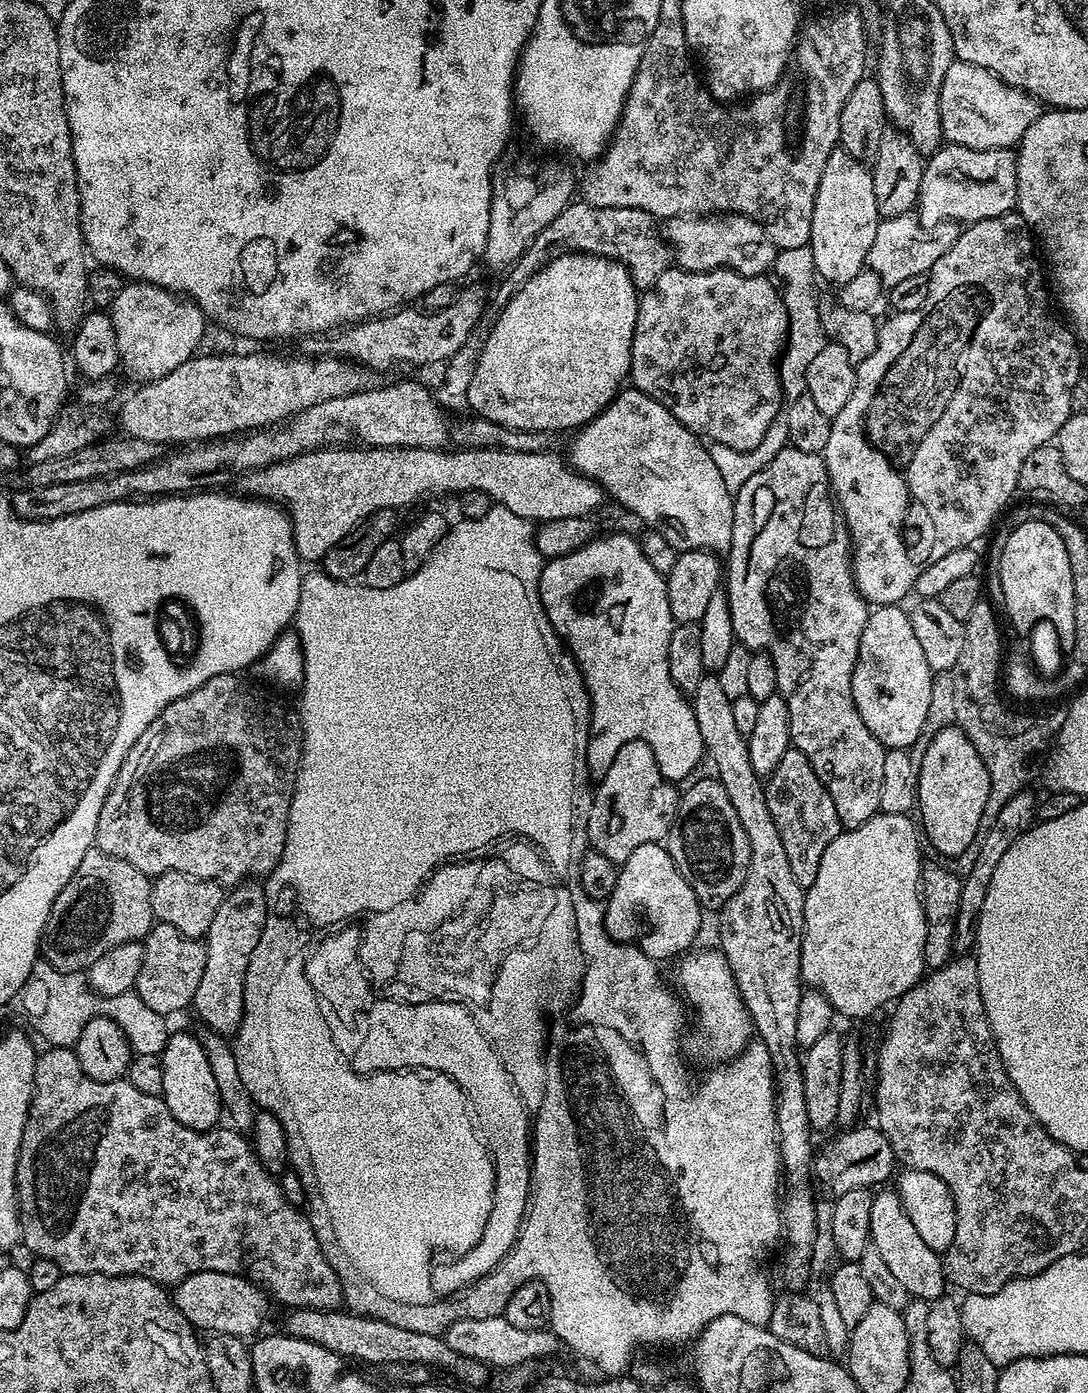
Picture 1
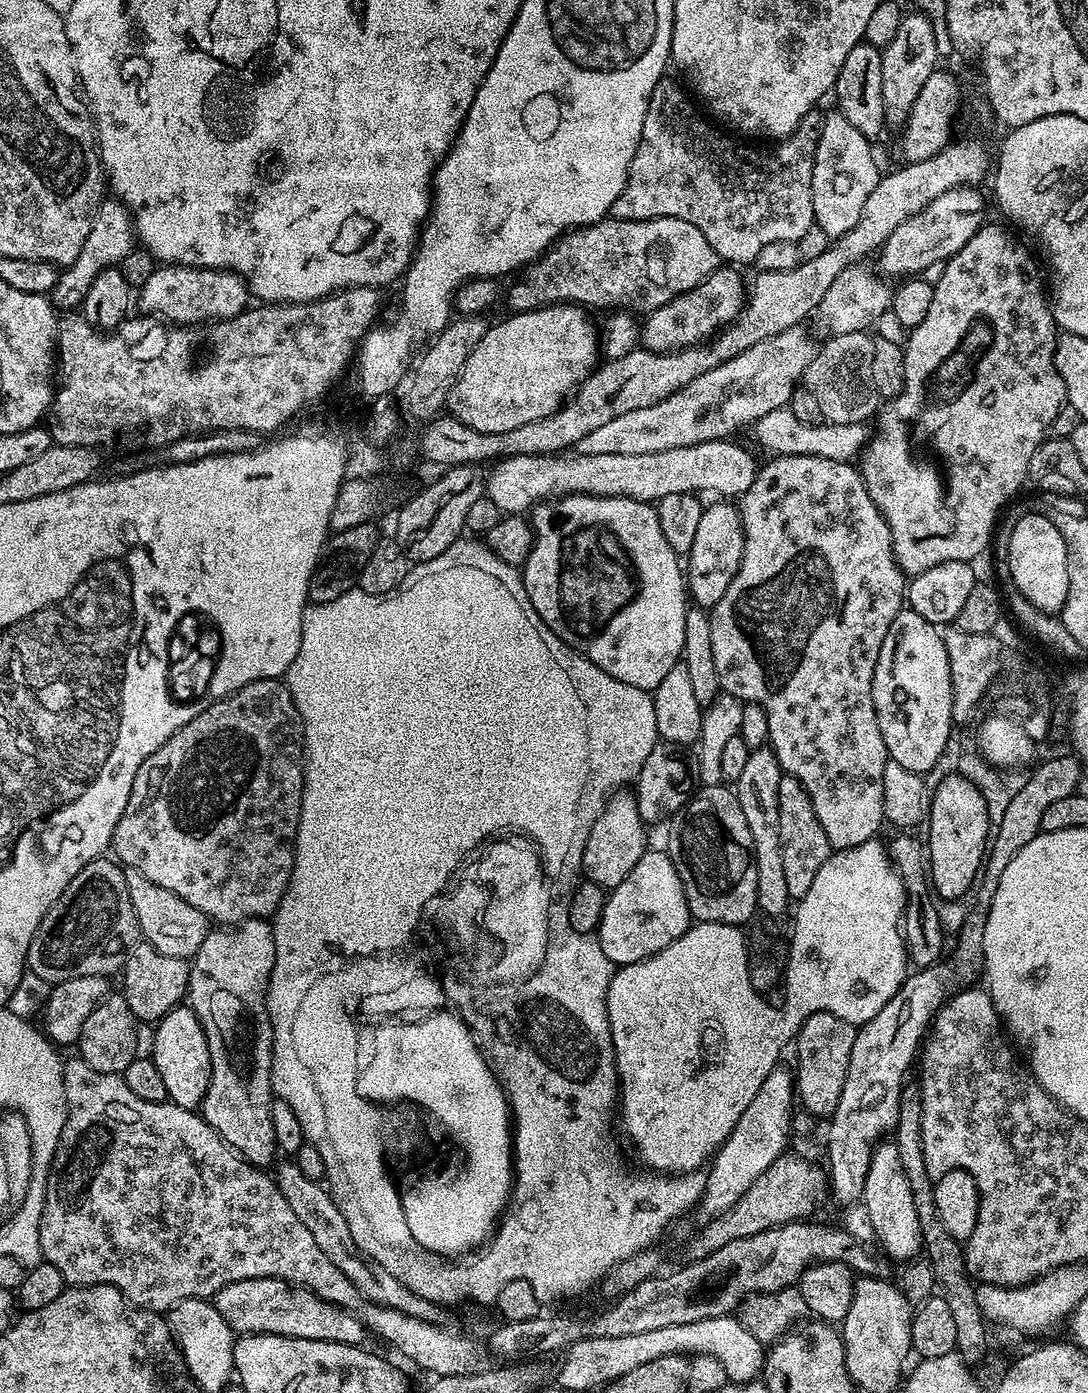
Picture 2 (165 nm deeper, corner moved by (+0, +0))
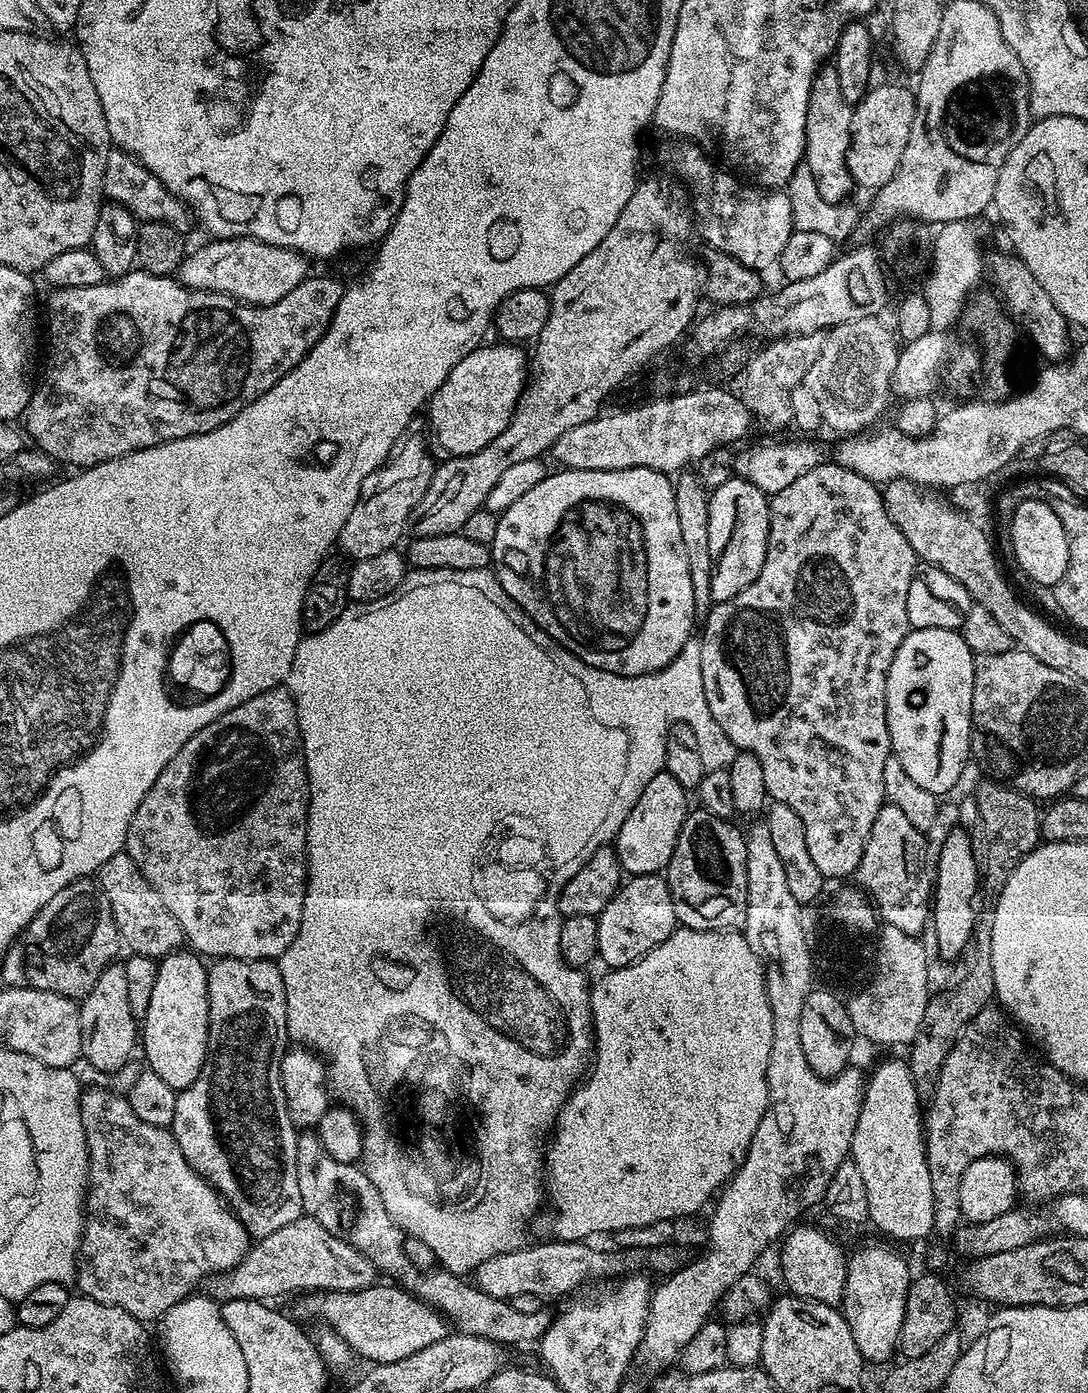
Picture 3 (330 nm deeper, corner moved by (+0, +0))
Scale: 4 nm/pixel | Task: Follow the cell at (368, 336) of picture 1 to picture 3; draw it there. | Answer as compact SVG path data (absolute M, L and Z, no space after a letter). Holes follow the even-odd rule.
M133 270L133 271L131 271L131 272L128 272L128 273L127 273L127 274L126 274L126 275L124 275L124 276L118 276L118 277L115 277L115 278L112 278L112 279L109 279L109 280L108 280L108 281L107 281L107 282L105 282L105 283L102 283L102 284L99 284L99 285L98 285L98 286L74 286L74 287L73 287L73 288L58 288L58 289L55 289L55 291L53 291L53 292L52 292L52 293L51 293L51 294L52 294L52 295L53 295L53 296L52 296L52 297L50 297L50 298L49 298L49 300L48 300L48 365L46 365L46 366L45 366L45 368L44 368L44 381L42 381L42 382L41 382L41 384L40 384L40 381L39 381L39 383L37 383L37 384L36 384L36 385L35 385L35 388L34 388L34 391L33 391L33 393L32 393L32 397L31 397L31 398L30 398L30 402L29 402L29 403L28 403L28 405L27 405L27 406L26 406L26 410L25 410L25 411L24 411L24 415L23 415L23 417L22 417L22 425L23 425L23 424L24 424L24 428L25 428L25 429L24 429L24 428L23 428L23 431L24 431L24 432L25 432L25 433L26 433L26 436L27 436L27 432L26 432L26 431L28 431L28 436L29 436L29 438L30 438L30 439L32 439L32 440L33 440L33 442L34 442L34 443L36 443L36 444L33 444L33 445L35 445L35 447L36 447L36 448L37 448L37 449L39 449L39 451L41 451L41 452L45 452L45 454L46 454L46 455L48 455L48 456L51 456L51 457L52 457L52 459L53 459L53 460L55 460L55 461L57 461L57 462L59 462L59 463L60 463L60 464L61 464L61 465L64 465L64 464L77 464L77 465L76 465L76 466L75 466L75 467L76 467L76 468L77 468L77 469L80 469L80 470L83 470L83 469L85 469L85 468L92 468L92 467L93 467L93 466L95 466L95 464L101 464L101 463L102 463L102 462L106 462L106 461L107 461L107 460L113 460L113 459L114 459L114 458L118 458L118 457L119 457L119 456L125 456L125 455L126 455L126 454L130 454L130 453L131 453L131 452L137 452L137 451L138 451L138 450L146 450L146 449L147 449L147 448L149 448L149 447L150 447L150 446L158 446L158 445L159 445L159 444L165 444L165 443L166 443L166 442L170 442L170 441L171 441L171 440L177 440L177 439L178 439L178 438L190 438L190 437L191 437L191 436L193 436L193 435L194 435L194 434L206 434L206 433L207 433L207 432L209 432L209 431L210 431L210 430L218 430L218 426L222 426L222 425L223 425L223 424L225 424L225 423L226 423L226 422L230 422L230 418L234 418L234 417L235 417L235 416L236 416L236 415L237 415L237 414L239 414L239 412L240 412L240 411L242 411L242 409L244 409L244 407L246 407L246 406L247 406L247 405L248 405L248 404L249 404L249 403L250 403L250 402L254 402L254 401L255 401L255 400L257 400L257 398L259 398L259 397L260 397L260 396L261 396L261 395L262 395L262 394L266 394L266 390L270 390L270 386L274 386L274 382L278 382L278 381L279 381L279 380L280 380L280 379L282 379L282 377L283 377L283 376L285 376L285 375L286 375L286 374L290 374L290 370L294 370L294 369L295 369L295 368L296 368L296 367L297 367L297 366L298 366L298 362L302 362L302 358L306 358L306 354L307 354L307 353L308 353L308 352L309 352L309 350L310 350L310 349L312 349L312 347L314 347L314 346L315 346L315 345L316 345L316 344L317 344L317 343L318 343L318 341L319 341L319 340L320 340L320 339L321 339L321 338L322 338L322 337L323 337L323 336L325 336L325 335L326 335L326 333L328 333L328 327L329 327L329 326L330 326L330 325L332 325L332 319L333 319L333 318L334 318L334 310L335 310L335 309L336 309L336 307L337 307L337 306L338 306L338 302L339 302L339 301L340 301L340 299L341 299L341 298L342 298L342 294L343 294L343 293L344 293L344 290L345 290L345 285L344 285L344 284L343 284L343 283L341 283L341 284L339 284L339 282L338 282L338 281L336 281L336 280L335 280L335 278L334 278L334 277L332 277L332 276L316 276L316 274L312 274L312 275L309 275L309 277L308 277L308 279L306 279L306 280L303 280L303 282L302 282L302 283L301 283L301 284L299 284L299 285L298 285L298 286L294 286L294 290L290 290L290 294L286 294L286 298L278 298L278 302L274 302L274 303L273 303L273 304L271 304L271 305L270 305L270 306L258 306L258 305L257 305L257 304L241 304L241 303L240 303L240 301L238 301L238 300L235 300L235 299L234 299L234 298L230 298L230 297L229 297L229 296L227 296L227 295L226 295L226 294L218 294L218 293L217 293L217 292L207 292L207 291L206 291L206 290L202 290L202 289L201 289L201 288L193 288L193 289L191 289L191 288L185 288L185 287L184 287L184 286L183 286L183 285L181 285L181 283L180 283L180 281L179 281L179 279L176 279L176 278L173 278L173 277L172 277L172 276L162 276L162 277L159 277L159 276L157 276L157 274L150 274L150 273L148 273L148 272L146 272L146 271L143 271L143 270Z

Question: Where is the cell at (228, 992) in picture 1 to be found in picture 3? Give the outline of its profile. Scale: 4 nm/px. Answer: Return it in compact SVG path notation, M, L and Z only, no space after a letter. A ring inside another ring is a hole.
M226 958L213 964L208 968L208 1061L196 1081L177 1095L170 1131L186 1162L223 1196L224 1203L247 1226L249 1237L259 1238L304 1215L302 1194L298 1194L298 1129L286 1110L280 1077L280 1063L290 1044L286 986L282 986L276 960Z

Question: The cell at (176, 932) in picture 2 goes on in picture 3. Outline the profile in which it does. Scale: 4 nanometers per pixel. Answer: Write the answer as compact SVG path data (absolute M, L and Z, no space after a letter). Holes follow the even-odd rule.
M127 852L114 854L110 862L100 867L98 883L110 902L114 922L120 931L120 939L129 953L163 958L185 947L184 931L182 926L178 926L178 918L174 918L174 914L166 910L166 902L162 902L158 890L150 886L150 882L141 874Z

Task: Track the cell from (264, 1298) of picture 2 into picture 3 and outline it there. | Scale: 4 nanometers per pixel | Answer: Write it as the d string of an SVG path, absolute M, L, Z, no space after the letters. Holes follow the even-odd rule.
M377 1282L368 1288L353 1292L310 1294L305 1297L305 1300L306 1315L317 1316L324 1323L323 1327L347 1342L359 1359L361 1356L364 1360L372 1360L368 1362L373 1365L402 1362L402 1358L410 1358L410 1354L418 1354L418 1350L426 1350L426 1346L434 1346L434 1342L442 1342L442 1338L450 1335L449 1321L435 1308L419 1300L413 1292L408 1292L405 1288L393 1286L388 1282Z

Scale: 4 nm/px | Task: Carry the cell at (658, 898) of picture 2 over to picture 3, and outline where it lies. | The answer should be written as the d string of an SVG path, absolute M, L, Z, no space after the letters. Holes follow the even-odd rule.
M660 874L625 879L614 898L610 898L606 910L600 912L596 925L598 956L608 963L609 969L624 968L650 954L650 950L662 946L662 942L666 942L678 927L667 879Z

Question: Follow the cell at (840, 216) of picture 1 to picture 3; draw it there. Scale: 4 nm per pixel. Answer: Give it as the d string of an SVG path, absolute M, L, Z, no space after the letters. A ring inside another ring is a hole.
M825 66L818 70L810 86L810 102L806 102L806 142L804 154L806 163L818 182L818 190L826 202L839 204L847 201L854 192L852 175L848 169L848 151L852 141L853 105L842 98L842 85L838 83L835 66Z

